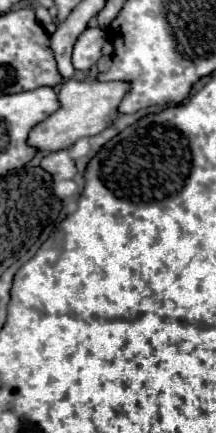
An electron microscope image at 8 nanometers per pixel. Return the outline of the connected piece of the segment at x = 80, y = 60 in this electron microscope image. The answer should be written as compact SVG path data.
M87 28L75 42L73 68L87 72L101 58L101 46L107 39L107 33L101 28Z

